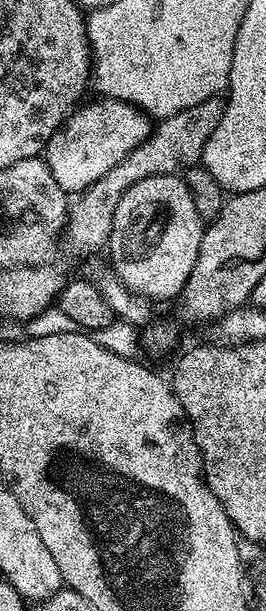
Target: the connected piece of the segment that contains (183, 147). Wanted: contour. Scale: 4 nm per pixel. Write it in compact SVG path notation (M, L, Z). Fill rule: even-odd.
M218 95L203 103L195 103L195 107L187 107L187 111L179 111L175 115L158 120L152 126L146 141L131 155L127 155L107 175L103 175L94 185L90 185L70 204L67 214L67 241L73 244L77 253L93 253L96 249L104 250L109 243L111 223L115 215L115 207L119 207L119 199L135 183L152 177L168 177L198 164L201 153L205 150L207 139L219 127L219 119L223 119L226 98Z

